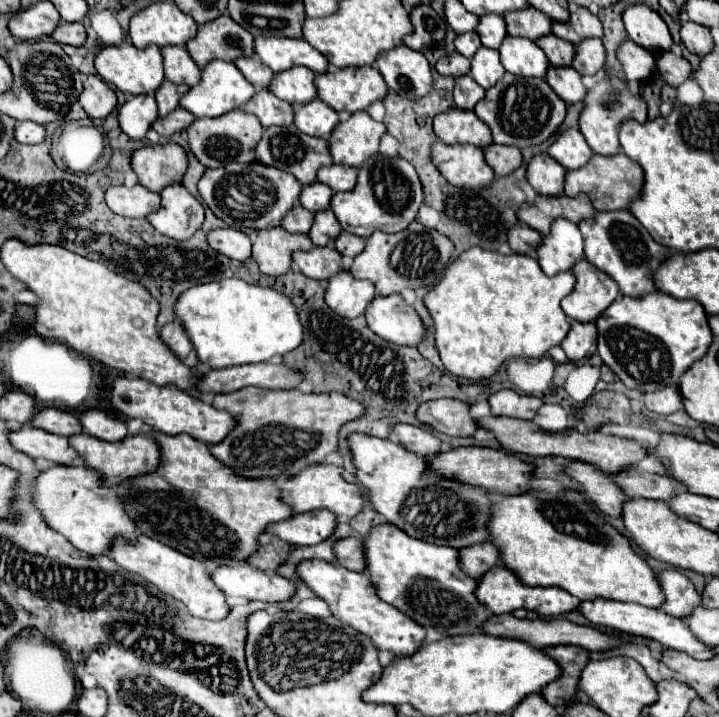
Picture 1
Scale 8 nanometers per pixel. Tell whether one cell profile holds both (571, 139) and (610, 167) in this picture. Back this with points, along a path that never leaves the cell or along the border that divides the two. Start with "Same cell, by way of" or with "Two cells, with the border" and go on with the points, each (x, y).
Two cells, with the border (567, 171), (576, 171), (577, 169), (583, 168), (592, 159), (592, 156), (595, 155)

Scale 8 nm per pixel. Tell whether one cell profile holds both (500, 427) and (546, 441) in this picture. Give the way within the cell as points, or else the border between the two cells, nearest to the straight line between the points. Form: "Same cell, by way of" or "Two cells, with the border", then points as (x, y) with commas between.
Same cell, by way of (522, 438)

